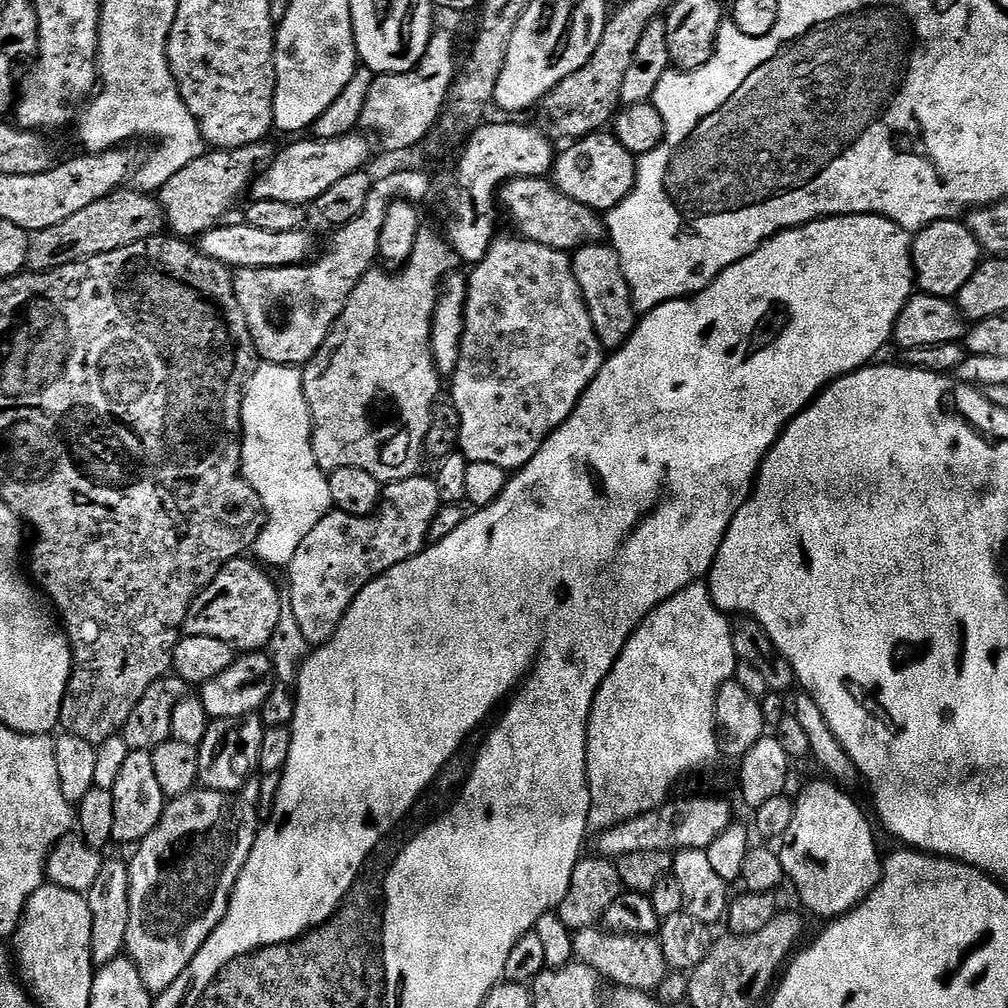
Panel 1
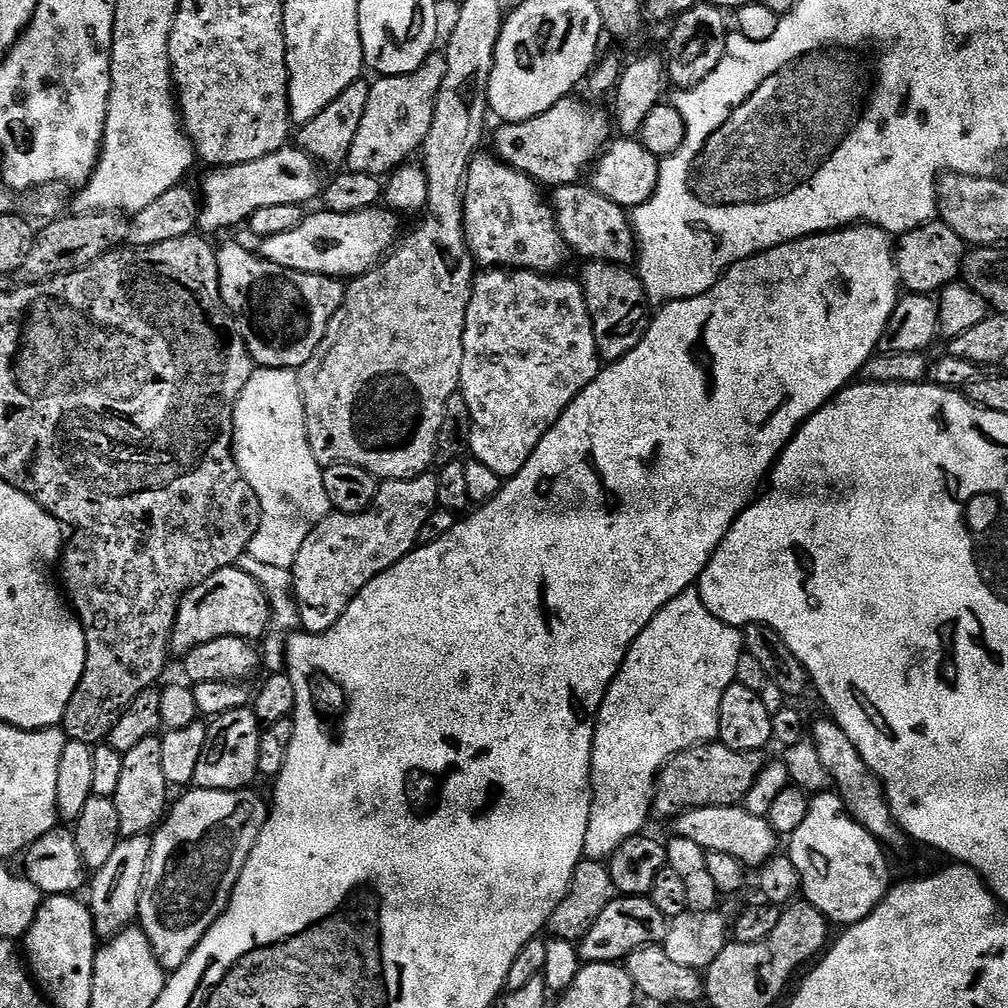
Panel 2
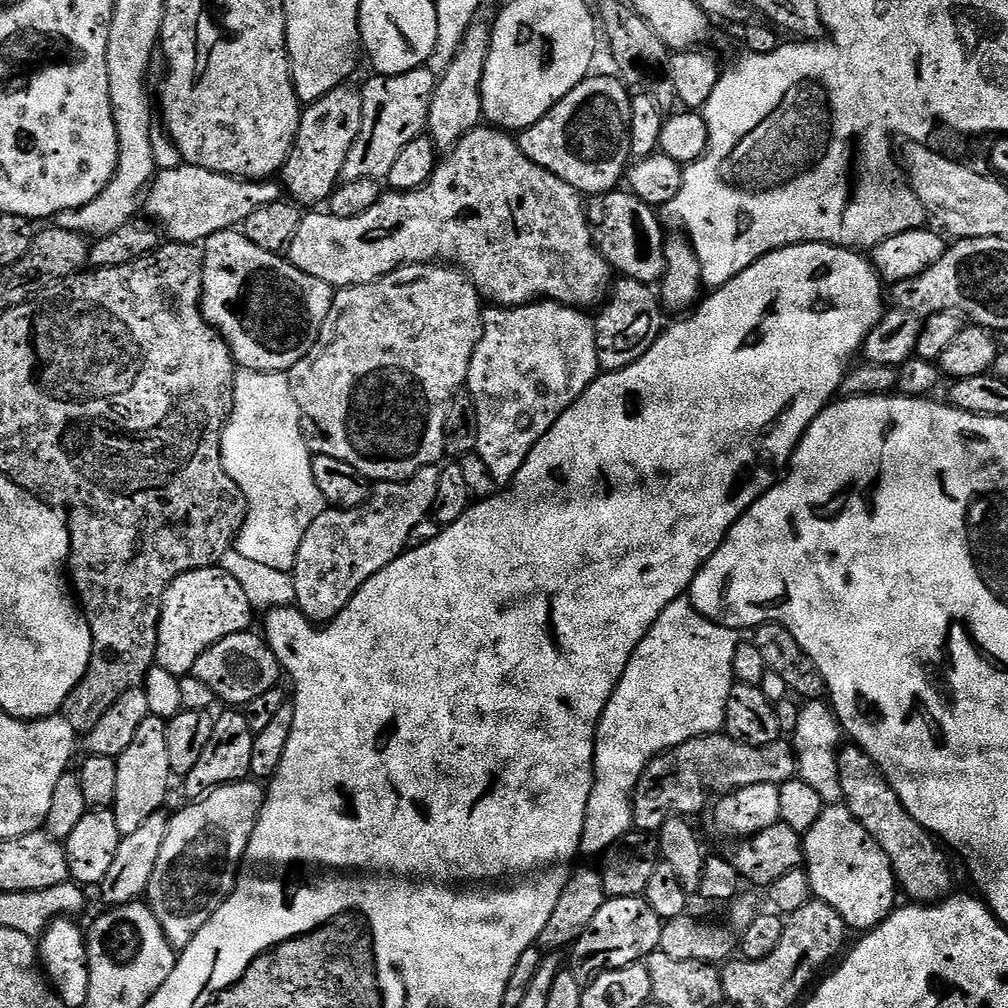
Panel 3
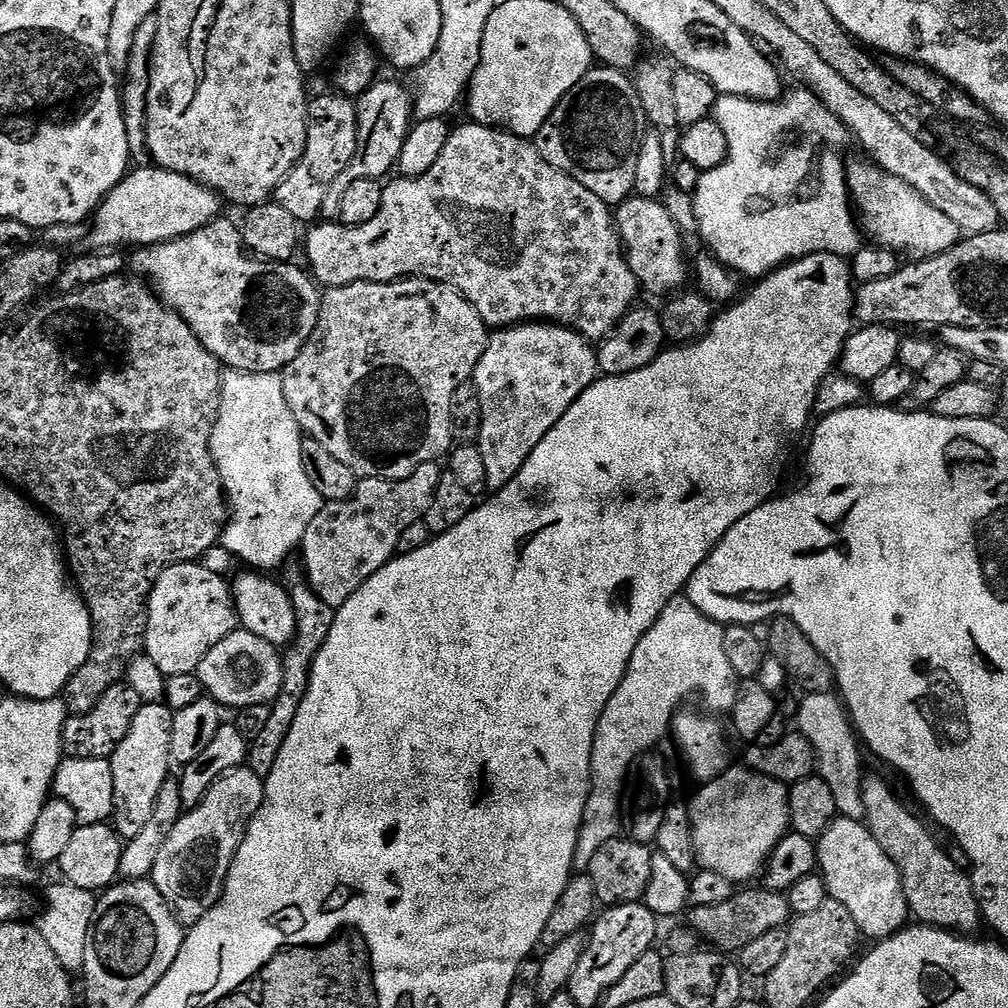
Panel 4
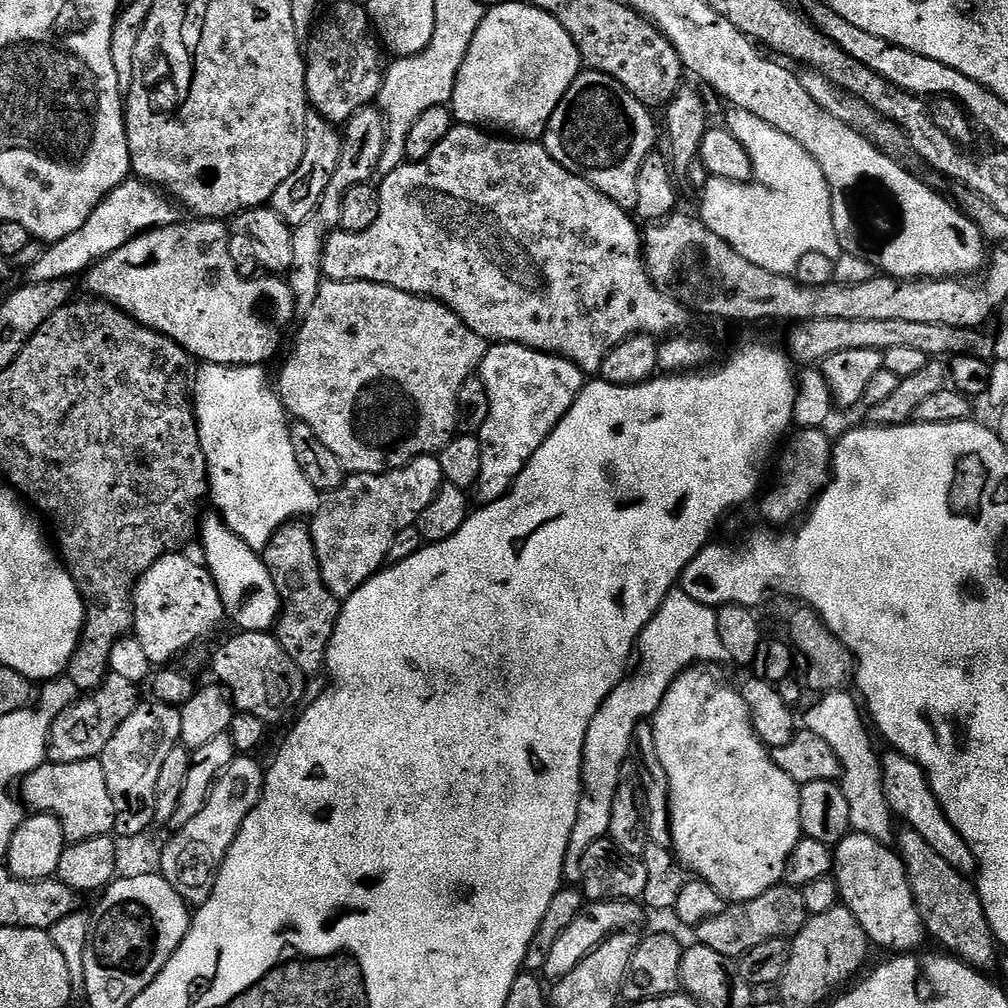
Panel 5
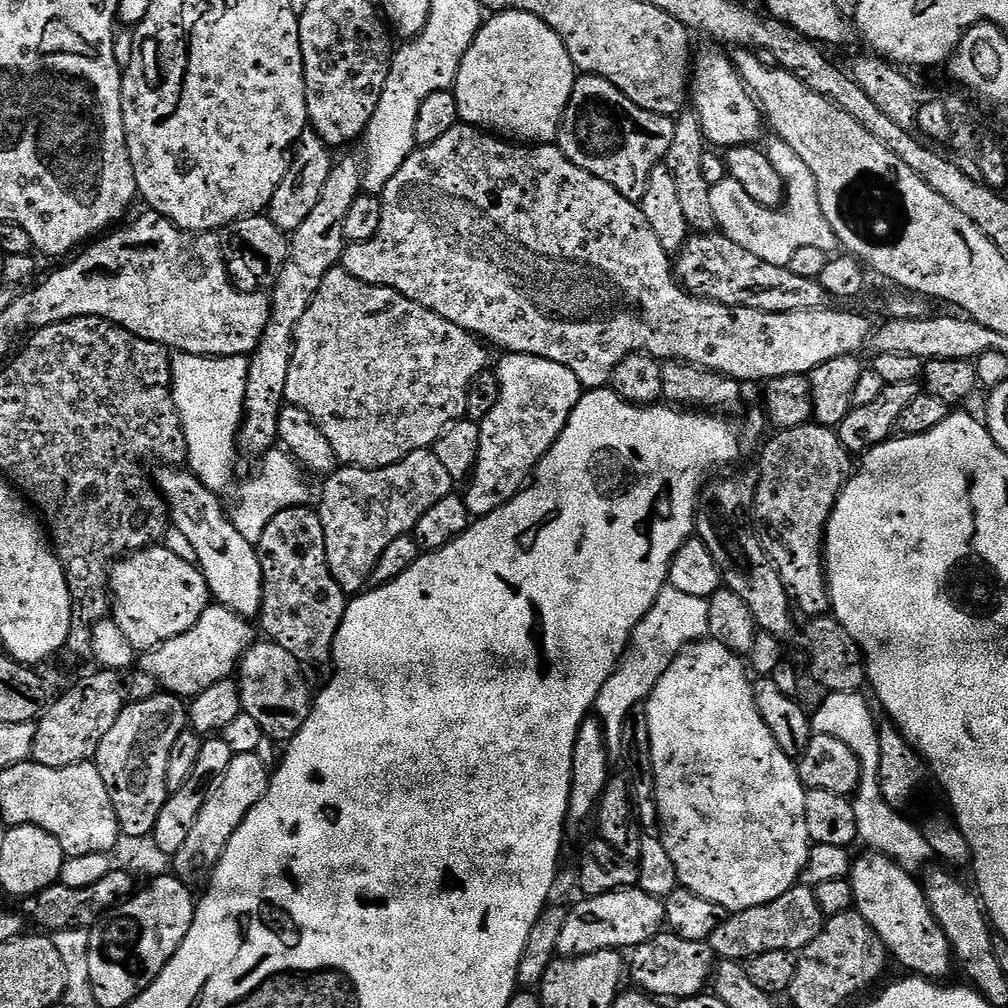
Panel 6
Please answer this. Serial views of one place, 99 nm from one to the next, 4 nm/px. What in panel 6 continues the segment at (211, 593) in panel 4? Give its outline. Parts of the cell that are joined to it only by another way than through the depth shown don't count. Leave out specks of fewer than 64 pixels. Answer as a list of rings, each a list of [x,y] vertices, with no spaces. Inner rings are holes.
[[[165,546],[129,552],[110,569],[111,619],[130,638],[133,648],[149,651],[190,630],[210,605],[208,583],[199,567],[184,562]]]

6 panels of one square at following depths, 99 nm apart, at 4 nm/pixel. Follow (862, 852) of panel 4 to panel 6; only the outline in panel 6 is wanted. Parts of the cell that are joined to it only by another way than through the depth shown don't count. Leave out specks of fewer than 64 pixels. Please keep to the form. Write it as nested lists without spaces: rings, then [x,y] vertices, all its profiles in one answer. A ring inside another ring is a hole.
[[[865,851],[865,856],[857,855],[852,861],[850,883],[854,890],[852,903],[855,911],[860,913],[866,922],[882,938],[888,948],[888,955],[909,973],[922,976],[937,982],[945,979],[951,968],[954,968],[952,949],[942,926],[934,918],[928,900],[919,879],[911,876],[905,865],[891,860],[880,852]]]

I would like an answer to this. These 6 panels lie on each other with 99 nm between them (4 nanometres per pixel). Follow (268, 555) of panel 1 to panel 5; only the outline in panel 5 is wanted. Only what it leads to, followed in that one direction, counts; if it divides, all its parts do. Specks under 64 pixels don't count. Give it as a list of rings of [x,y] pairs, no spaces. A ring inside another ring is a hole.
[[[201,363],[194,372],[196,425],[198,426],[198,434],[202,442],[202,454],[206,454],[206,462],[208,463],[208,487],[210,489],[211,503],[216,503],[217,509],[215,508],[215,511],[220,519],[226,522],[229,530],[234,534],[238,534],[238,538],[242,538],[242,542],[246,542],[246,546],[250,546],[250,550],[259,553],[263,553],[265,546],[270,542],[270,538],[283,524],[289,523],[293,518],[311,517],[316,509],[319,508],[322,499],[321,493],[317,492],[314,486],[310,486],[306,474],[302,474],[302,466],[298,466],[298,458],[294,458],[294,442],[290,442],[289,417],[285,413],[284,405],[280,402],[277,389],[273,385],[272,388],[268,385],[268,376],[264,371],[265,369],[258,364],[251,364],[242,368],[231,364]]]

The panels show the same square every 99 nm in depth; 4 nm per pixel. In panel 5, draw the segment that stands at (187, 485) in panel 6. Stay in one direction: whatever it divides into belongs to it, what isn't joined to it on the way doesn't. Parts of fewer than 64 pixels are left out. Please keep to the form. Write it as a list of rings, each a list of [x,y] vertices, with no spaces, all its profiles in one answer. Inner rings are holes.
[[[211,515],[203,517],[198,528],[198,540],[205,548],[207,569],[218,586],[225,617],[233,620],[241,632],[272,632],[276,626],[278,601],[270,570],[264,564],[261,553],[250,550],[250,546],[230,531],[219,515]]]

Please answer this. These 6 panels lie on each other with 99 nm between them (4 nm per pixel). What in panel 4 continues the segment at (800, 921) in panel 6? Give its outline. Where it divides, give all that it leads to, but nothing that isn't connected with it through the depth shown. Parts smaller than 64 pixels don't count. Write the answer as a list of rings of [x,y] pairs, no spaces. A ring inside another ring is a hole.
[[[748,886],[745,892],[733,891],[726,902],[718,902],[718,906],[692,906],[686,913],[686,924],[705,945],[725,954],[738,954],[754,938],[770,930],[784,928],[789,923],[792,911],[788,905],[787,895],[783,892],[772,892],[763,886]]]

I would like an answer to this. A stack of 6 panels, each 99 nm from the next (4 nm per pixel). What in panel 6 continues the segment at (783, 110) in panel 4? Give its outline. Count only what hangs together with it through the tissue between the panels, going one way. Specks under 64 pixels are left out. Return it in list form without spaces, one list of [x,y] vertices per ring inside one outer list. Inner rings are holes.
[[[776,138],[773,141],[772,145],[767,145],[766,151],[770,162],[774,162],[774,170],[784,180],[786,203],[782,210],[763,208],[737,184],[714,184],[710,194],[710,206],[714,206],[714,218],[719,231],[738,242],[738,246],[746,246],[750,254],[758,254],[762,262],[774,262],[774,266],[791,265],[794,254],[798,254],[802,246],[814,246],[823,252],[835,253],[838,241],[830,222],[826,222],[822,214],[818,186],[810,166],[806,166],[806,162],[794,150],[790,150],[784,140]]]

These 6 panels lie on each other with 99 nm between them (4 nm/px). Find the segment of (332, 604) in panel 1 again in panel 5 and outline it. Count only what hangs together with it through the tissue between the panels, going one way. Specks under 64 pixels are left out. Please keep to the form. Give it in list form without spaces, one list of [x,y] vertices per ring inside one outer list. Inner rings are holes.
[[[435,455],[419,456],[398,470],[390,470],[382,474],[362,474],[357,472],[349,475],[333,492],[321,499],[310,520],[314,548],[318,554],[318,566],[322,570],[322,582],[343,602],[361,588],[367,580],[375,576],[385,567],[390,546],[394,546],[394,538],[398,538],[401,530],[413,527],[417,518],[434,502],[438,490],[446,483],[442,474],[442,466]]]

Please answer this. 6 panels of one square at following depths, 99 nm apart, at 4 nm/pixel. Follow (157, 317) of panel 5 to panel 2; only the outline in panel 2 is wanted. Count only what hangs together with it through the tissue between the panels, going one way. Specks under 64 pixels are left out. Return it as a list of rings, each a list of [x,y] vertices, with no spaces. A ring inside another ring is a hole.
[[[240,244],[219,245],[216,253],[217,272],[220,275],[220,298],[228,310],[236,333],[244,339],[244,345],[252,356],[253,365],[261,368],[290,368],[299,370],[318,350],[338,306],[344,301],[345,285],[334,276],[319,276],[286,270],[274,262],[265,260],[255,251],[247,252]],[[284,300],[297,304],[304,312],[284,312]]]

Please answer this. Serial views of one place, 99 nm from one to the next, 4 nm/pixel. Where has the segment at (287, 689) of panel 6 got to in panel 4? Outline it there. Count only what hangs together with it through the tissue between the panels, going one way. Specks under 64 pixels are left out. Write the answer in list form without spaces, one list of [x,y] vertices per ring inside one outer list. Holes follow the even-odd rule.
[[[237,630],[222,638],[222,642],[202,658],[195,675],[201,689],[225,709],[239,710],[259,704],[271,706],[284,685],[284,661],[276,644],[258,638],[258,634]]]

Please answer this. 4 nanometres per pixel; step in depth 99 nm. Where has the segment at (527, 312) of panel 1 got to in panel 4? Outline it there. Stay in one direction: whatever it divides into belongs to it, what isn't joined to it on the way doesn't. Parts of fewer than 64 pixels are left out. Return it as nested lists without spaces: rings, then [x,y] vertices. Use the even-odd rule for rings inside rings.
[[[547,322],[513,324],[510,328],[501,328],[493,331],[489,335],[486,350],[482,354],[478,366],[472,371],[471,379],[471,383],[474,385],[476,393],[478,394],[478,402],[482,406],[482,426],[480,427],[478,447],[482,454],[482,463],[486,466],[486,482],[488,483],[489,489],[504,488],[516,477],[518,470],[522,470],[526,458],[530,458],[534,446],[538,446],[538,442],[542,442],[542,438],[546,438],[546,434],[550,434],[550,430],[559,422],[562,414],[566,414],[566,410],[570,410],[572,403],[597,380],[598,369],[596,366],[596,354],[597,349],[589,341],[585,340],[583,336],[579,336],[574,330],[564,328],[561,324],[550,324]]]

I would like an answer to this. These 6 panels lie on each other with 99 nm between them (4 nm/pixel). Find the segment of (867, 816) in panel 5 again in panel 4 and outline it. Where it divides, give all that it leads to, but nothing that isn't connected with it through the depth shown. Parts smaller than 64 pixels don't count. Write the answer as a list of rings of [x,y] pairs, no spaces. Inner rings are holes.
[[[813,692],[800,700],[800,712],[795,723],[800,724],[799,735],[808,739],[812,753],[816,756],[815,771],[830,786],[834,794],[837,813],[845,820],[864,819],[862,806],[862,771],[860,772],[860,752],[862,744],[854,731],[848,709],[844,707],[839,695],[832,692]]]

